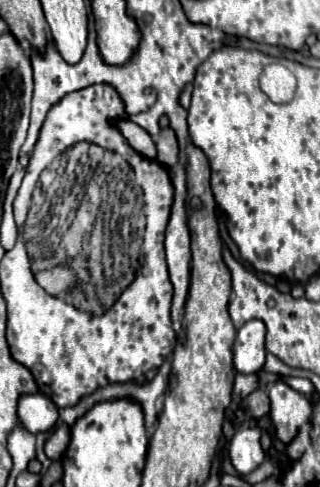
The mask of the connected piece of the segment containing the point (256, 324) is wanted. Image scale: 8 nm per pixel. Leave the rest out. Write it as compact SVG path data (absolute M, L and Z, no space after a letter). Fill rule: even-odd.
M259 319L247 321L233 345L233 365L239 373L257 373L265 365L265 323Z

